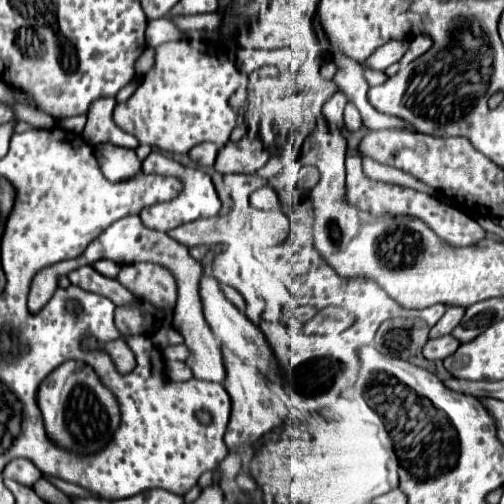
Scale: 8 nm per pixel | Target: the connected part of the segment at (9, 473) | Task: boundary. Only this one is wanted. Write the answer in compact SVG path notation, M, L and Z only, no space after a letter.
M17 458L17 460L11 460L5 470L3 470L3 476L5 478L11 478L15 482L21 482L25 486L33 486L43 474L35 468L33 462L25 460L25 458Z

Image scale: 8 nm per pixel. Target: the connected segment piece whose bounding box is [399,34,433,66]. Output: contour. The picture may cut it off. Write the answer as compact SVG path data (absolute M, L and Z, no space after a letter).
M421 34L421 36L413 38L411 44L409 44L409 50L407 50L405 56L399 60L399 64L401 64L401 66L407 66L409 62L413 62L413 60L419 58L421 54L425 54L425 52L431 48L431 44L433 44L433 42L431 42L429 36L423 36L423 34Z

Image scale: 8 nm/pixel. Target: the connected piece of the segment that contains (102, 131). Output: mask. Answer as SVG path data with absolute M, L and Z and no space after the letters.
M101 98L93 102L93 108L87 112L85 126L85 142L91 146L97 144L113 144L121 148L137 148L139 142L135 136L119 130L111 118L115 106L115 98Z

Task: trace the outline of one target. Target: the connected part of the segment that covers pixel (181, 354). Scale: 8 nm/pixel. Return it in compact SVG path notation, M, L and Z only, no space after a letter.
M185 344L165 348L165 360L181 360L181 362L185 362L187 356L189 356L189 350L185 348Z

